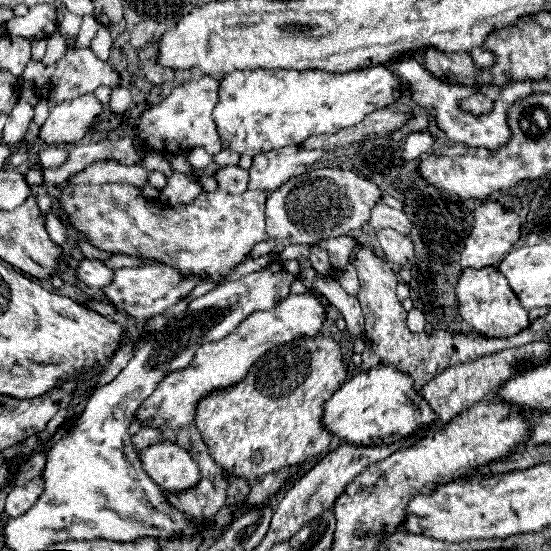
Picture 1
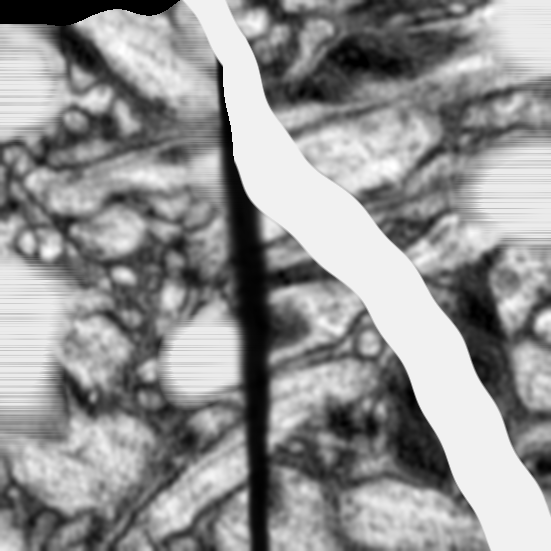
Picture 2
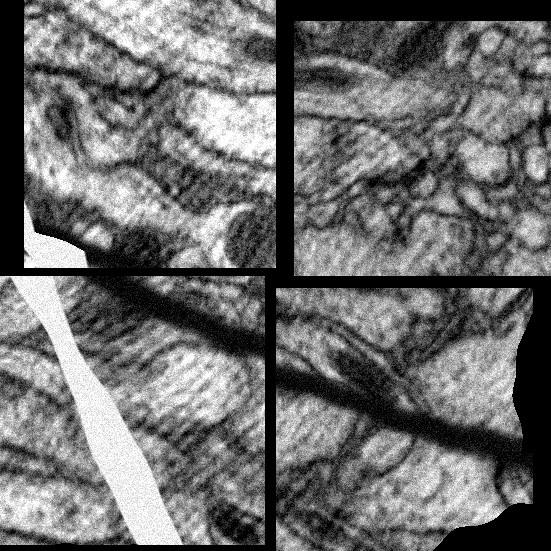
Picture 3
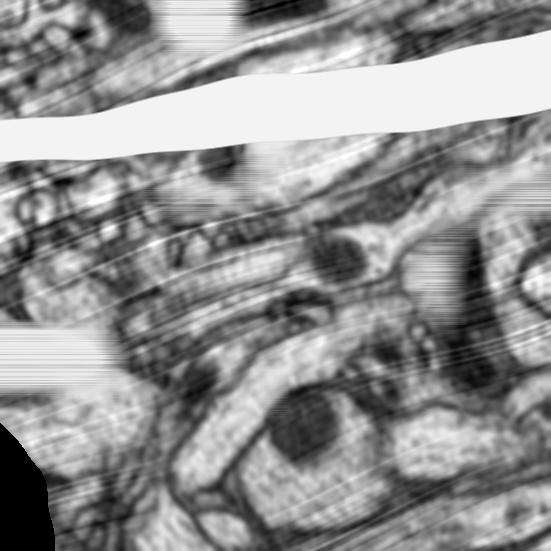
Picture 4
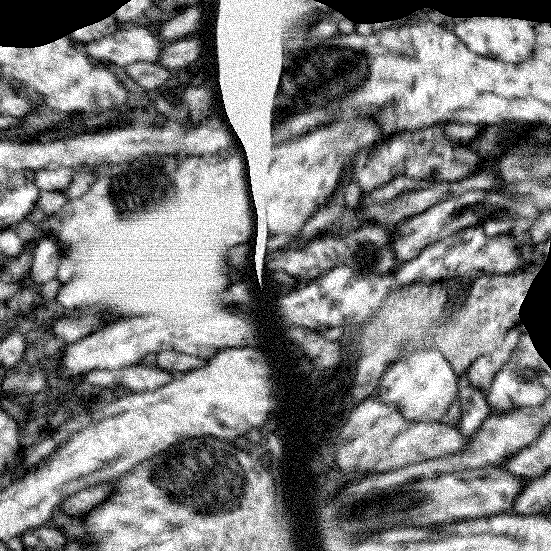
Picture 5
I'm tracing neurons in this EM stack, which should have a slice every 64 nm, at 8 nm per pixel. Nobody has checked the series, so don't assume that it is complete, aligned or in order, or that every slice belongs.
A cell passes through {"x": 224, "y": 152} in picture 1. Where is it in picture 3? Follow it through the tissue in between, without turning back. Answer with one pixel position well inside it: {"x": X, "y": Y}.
{"x": 330, "y": 191}

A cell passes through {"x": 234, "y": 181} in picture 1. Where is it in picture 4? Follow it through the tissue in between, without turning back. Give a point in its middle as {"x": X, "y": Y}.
{"x": 257, "y": 228}

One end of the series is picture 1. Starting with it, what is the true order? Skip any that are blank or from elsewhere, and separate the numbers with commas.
1, 3, 4, 2, 5

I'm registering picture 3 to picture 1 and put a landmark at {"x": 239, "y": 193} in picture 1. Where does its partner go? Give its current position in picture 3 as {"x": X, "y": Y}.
{"x": 322, "y": 228}

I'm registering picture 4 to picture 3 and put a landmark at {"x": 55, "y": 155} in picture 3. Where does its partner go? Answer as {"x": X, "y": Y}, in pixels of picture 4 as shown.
{"x": 528, "y": 147}

